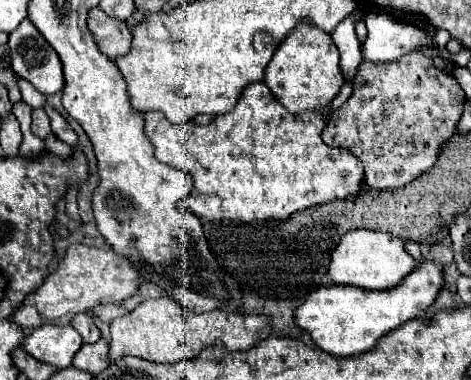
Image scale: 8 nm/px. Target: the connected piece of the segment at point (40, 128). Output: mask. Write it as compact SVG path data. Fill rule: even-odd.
M31 113L31 116L32 132L42 140L45 140L52 133L50 123L43 123L45 120L48 120L46 113Z

